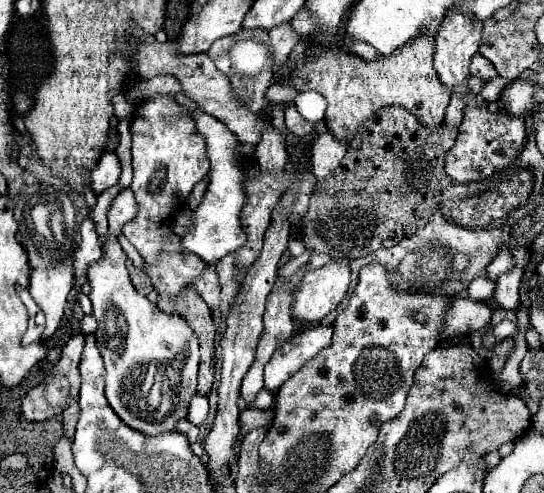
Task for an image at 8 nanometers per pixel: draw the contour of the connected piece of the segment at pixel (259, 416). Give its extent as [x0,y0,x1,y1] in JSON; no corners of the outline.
[239,408,273,434]

